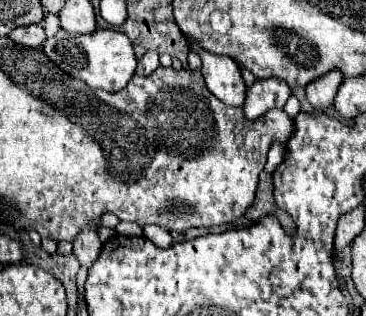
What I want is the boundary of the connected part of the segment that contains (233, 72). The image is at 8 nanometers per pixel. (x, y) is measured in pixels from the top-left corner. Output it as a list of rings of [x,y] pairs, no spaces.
[[[194,43],[192,49],[202,57],[202,75],[206,87],[228,107],[242,107],[246,101],[246,85],[238,63],[226,55],[212,55],[200,51]]]

